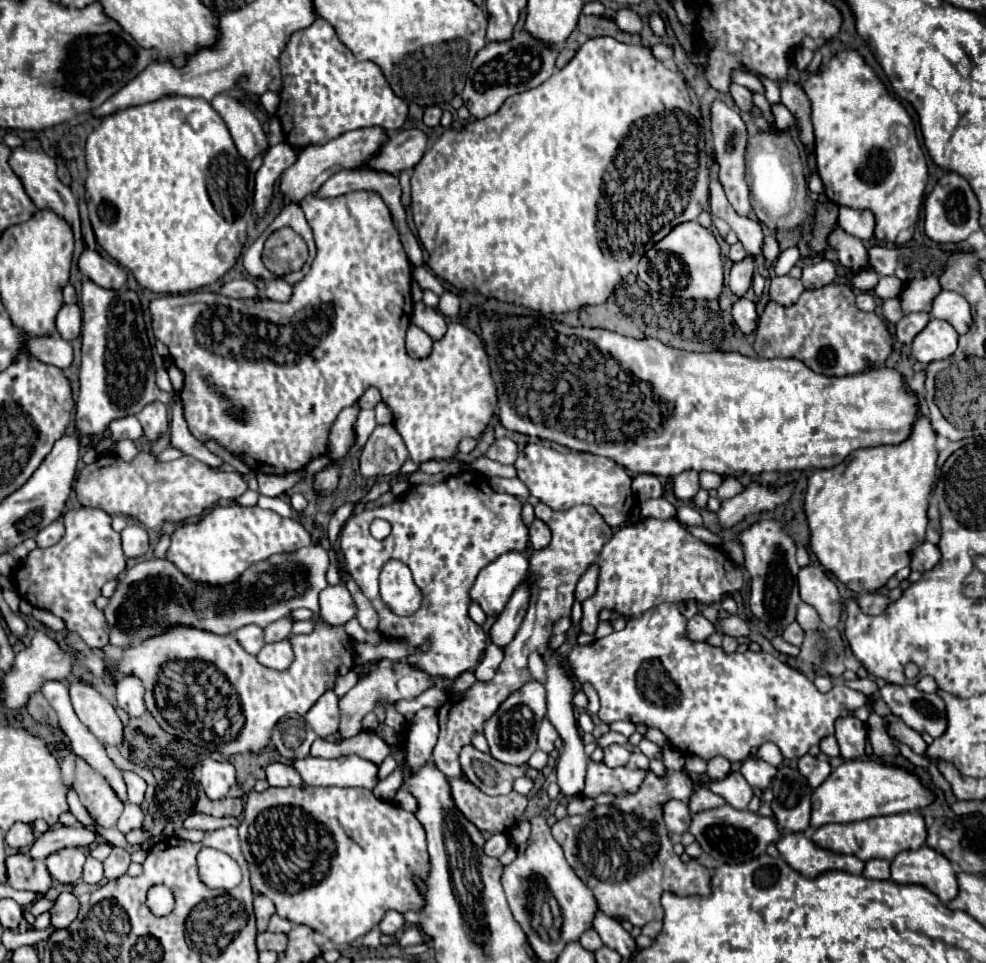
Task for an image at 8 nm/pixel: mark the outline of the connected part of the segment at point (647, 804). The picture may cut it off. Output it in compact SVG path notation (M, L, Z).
M667 769L665 775L655 775L653 771L647 771L647 777L643 779L643 783L641 783L641 787L639 787L637 793L627 793L627 795L619 795L619 797L617 797L617 811L623 813L623 817L625 817L625 819L623 819L623 829L625 829L625 833L627 833L627 843L625 843L625 847L627 847L627 851L631 851L629 863L625 863L625 867L623 867L623 869L625 869L625 875L617 875L619 879L613 879L613 875L609 875L609 877L605 877L605 879L603 879L603 877L599 879L599 877L591 875L591 873L587 871L587 867L581 863L581 859L579 859L579 833L581 833L581 821L579 821L579 817L565 817L565 819L557 821L557 823L551 827L553 837L557 839L557 843L559 843L559 845L563 847L563 851L565 851L565 859L569 861L569 865L573 867L573 871L585 881L585 885L593 891L593 895L595 895L595 899L597 899L597 905L599 905L599 909L601 909L605 915L609 915L609 917L613 917L613 919L619 919L619 921L621 921L621 919L627 919L631 925L643 927L645 923L663 917L661 903L659 903L663 891L673 891L675 895L707 895L707 893L709 893L709 879L711 879L709 869L703 867L701 863L697 863L695 859L689 861L689 863L683 863L683 861L679 859L679 855L675 855L673 843L671 843L671 839L669 839L669 831L667 831L667 827L665 827L665 821L663 821L663 805L665 805L667 801L671 801L671 799L679 799L679 801L683 801L683 803L689 803L691 795L693 795L693 789L695 789L693 779L691 779L685 771L671 771L671 769Z

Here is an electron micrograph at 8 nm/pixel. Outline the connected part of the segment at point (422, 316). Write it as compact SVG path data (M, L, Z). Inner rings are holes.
M419 301L419 303L413 305L411 321L413 321L417 327L421 327L425 333L429 333L433 339L443 337L443 333L447 331L447 323L445 323L443 315L441 315L437 309L425 305L423 301Z

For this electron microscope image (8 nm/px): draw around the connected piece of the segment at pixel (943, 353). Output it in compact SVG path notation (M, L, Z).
M931 317L927 327L913 339L911 353L923 365L935 359L947 359L951 357L951 353L955 353L957 339L959 333L947 321Z

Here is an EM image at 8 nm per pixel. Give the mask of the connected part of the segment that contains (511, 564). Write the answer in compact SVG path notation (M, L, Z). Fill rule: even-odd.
M517 551L495 559L479 571L469 591L471 599L479 603L487 615L499 615L513 591L527 579L527 565L527 557Z

